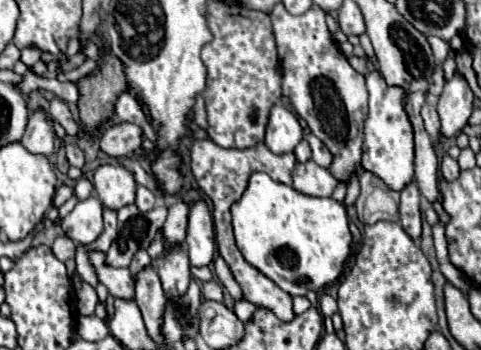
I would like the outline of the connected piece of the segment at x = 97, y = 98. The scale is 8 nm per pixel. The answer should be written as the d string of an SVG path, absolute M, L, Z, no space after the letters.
M114 55L104 57L96 75L80 79L78 89L80 89L78 99L80 119L92 133L100 123L112 117L116 97L122 91L126 91L126 77L122 63Z

